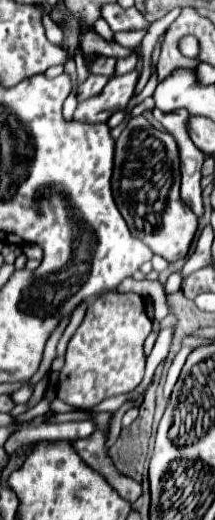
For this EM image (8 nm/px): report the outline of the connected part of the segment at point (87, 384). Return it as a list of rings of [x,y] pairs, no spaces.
[[[113,291],[97,297],[67,345],[65,365],[57,381],[57,397],[67,405],[89,409],[107,397],[131,393],[145,373],[143,343],[149,333],[151,321],[145,315],[141,295]]]

